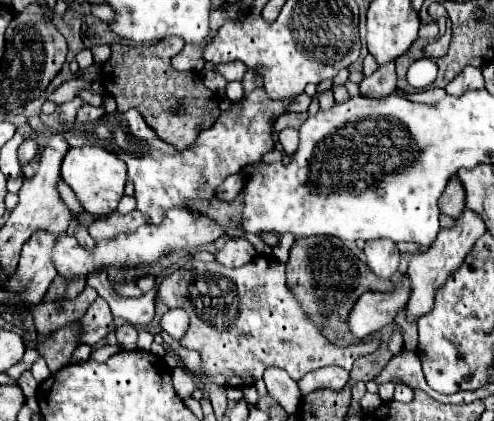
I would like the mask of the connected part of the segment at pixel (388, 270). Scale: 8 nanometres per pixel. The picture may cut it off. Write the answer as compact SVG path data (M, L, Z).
M376 239L368 241L364 247L364 259L370 267L370 271L380 279L392 279L392 275L398 271L400 253L396 245L388 239Z

